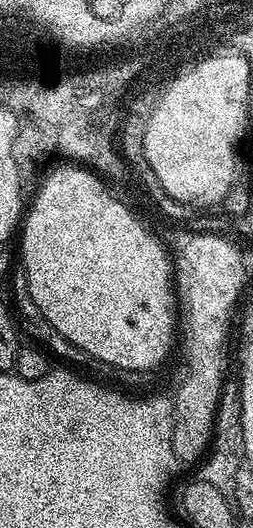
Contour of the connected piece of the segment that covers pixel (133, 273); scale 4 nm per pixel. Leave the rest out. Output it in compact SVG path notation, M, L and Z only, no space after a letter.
M83 165L68 166L72 167L56 167L45 177L36 196L30 199L30 206L22 219L22 230L18 238L20 237L20 259L24 262L22 270L28 282L28 292L39 318L44 318L55 334L82 349L97 364L105 363L106 366L117 367L120 371L148 371L151 367L158 366L171 351L173 354L174 340L178 335L178 300L174 290L174 267L170 262L170 255L168 259L163 245L140 224L139 217L118 196L112 195L113 188L96 171Z

